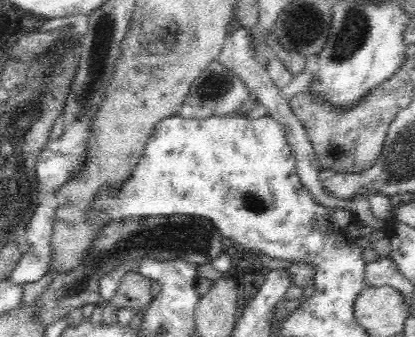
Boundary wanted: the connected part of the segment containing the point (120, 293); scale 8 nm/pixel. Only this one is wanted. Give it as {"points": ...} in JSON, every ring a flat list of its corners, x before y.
{"points":[[131,271,123,276,109,303,117,310,127,308,136,314,139,310,147,308,151,300,153,296,150,293,150,279]]}

